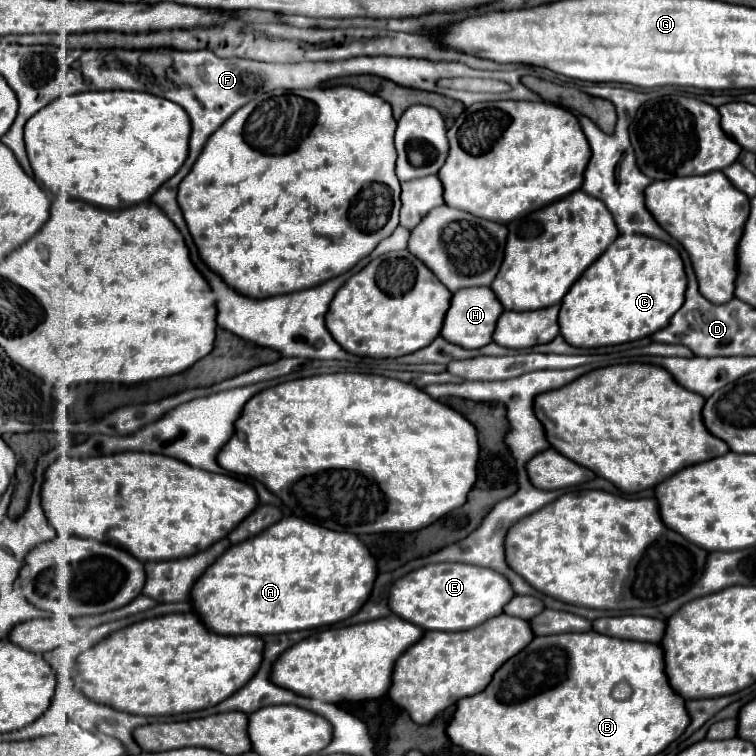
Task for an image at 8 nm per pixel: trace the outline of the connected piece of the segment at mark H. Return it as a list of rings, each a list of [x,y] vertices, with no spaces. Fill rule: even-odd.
[[[461,288],[461,292],[453,294],[451,308],[447,310],[441,336],[453,344],[457,342],[471,342],[471,344],[489,344],[493,342],[493,332],[497,326],[499,316],[503,314],[503,304],[497,300],[491,288]]]

